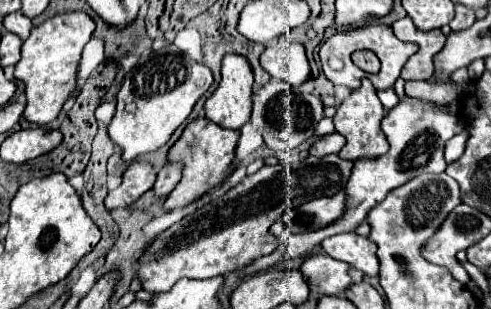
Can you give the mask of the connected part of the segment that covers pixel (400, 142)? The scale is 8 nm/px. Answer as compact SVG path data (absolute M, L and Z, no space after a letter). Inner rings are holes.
M405 98L401 100L391 112L387 112L387 116L381 122L381 130L389 142L389 152L375 158L375 160L361 160L353 166L351 178L347 182L347 210L343 214L343 218L339 218L337 222L333 222L331 226L325 226L317 232L307 232L307 234L291 234L289 238L281 240L279 248L269 254L263 256L259 260L255 260L251 266L243 268L241 272L237 272L239 276L245 274L253 274L259 270L267 270L269 266L277 264L287 252L291 256L305 256L313 250L313 246L321 244L323 238L333 236L333 234L341 234L341 232L353 232L369 214L369 210L373 206L377 206L381 200L385 200L385 196L395 190L397 186L409 182L411 178L415 178L417 174L423 172L433 172L433 174L441 174L445 172L445 160L443 160L443 148L445 142L449 138L453 138L457 132L463 130L463 122L459 116L451 116L445 112L439 112L439 106L433 102L423 102L417 98Z

